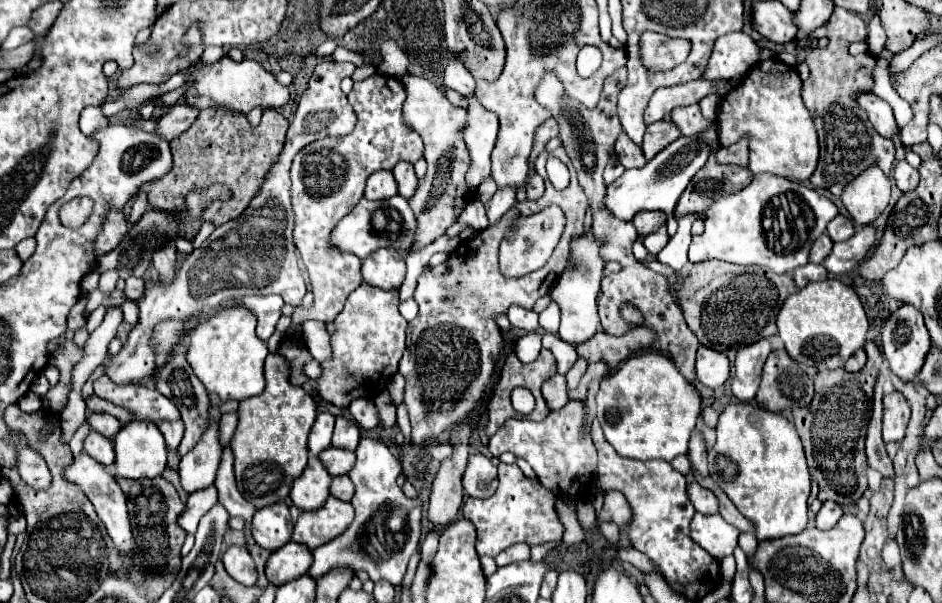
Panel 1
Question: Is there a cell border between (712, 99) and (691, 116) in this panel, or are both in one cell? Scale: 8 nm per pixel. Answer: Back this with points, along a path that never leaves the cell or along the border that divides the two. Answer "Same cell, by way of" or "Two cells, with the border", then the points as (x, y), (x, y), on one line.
Two cells, with the border (699, 103), (703, 116), (707, 120), (710, 120), (712, 123)

